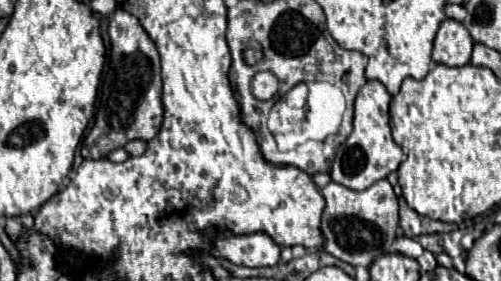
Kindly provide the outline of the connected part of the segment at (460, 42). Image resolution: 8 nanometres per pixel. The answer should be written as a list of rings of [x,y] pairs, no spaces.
[[[446,18],[434,38],[432,60],[446,66],[464,66],[472,56],[472,38],[462,22]]]

